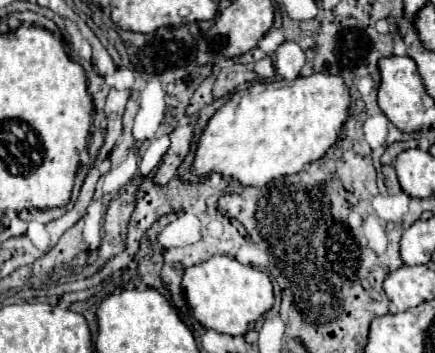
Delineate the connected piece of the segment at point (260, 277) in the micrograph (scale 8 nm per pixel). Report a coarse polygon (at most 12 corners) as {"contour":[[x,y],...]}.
{"contour":[[226,255],[186,269],[206,329],[246,335],[274,305],[268,275]]}

